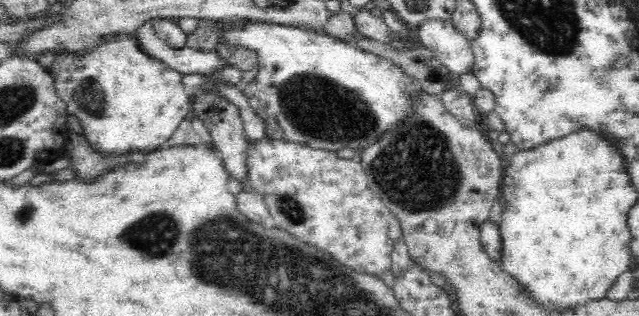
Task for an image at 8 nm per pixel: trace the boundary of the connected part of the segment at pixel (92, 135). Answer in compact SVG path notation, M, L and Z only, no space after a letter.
M118 30L94 40L82 40L78 50L58 50L50 62L48 72L55 81L57 95L67 104L69 114L79 118L89 143L101 152L156 151L171 138L191 110L190 91L182 83L183 75L142 48L136 34Z

